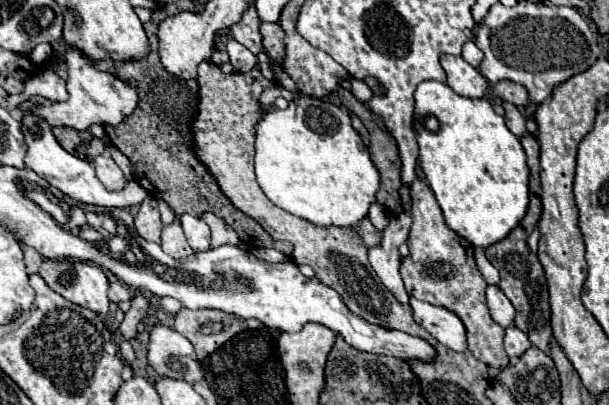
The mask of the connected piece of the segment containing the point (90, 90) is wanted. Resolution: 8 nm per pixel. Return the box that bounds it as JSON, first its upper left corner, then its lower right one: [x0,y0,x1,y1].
[37,46,139,130]

